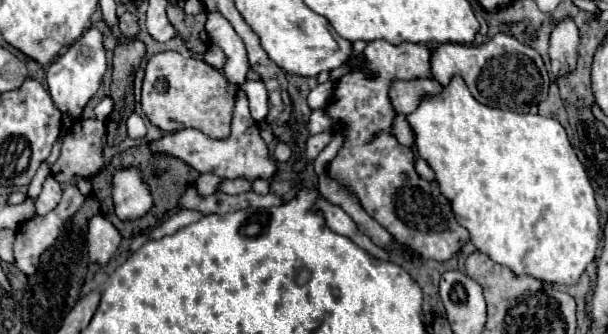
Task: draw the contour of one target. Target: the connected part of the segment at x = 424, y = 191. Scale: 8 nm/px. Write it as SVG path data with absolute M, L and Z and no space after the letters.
M374 40L366 46L366 70L354 70L340 78L326 106L326 112L346 132L346 142L328 164L328 172L360 198L364 210L376 218L396 242L410 246L424 260L444 262L456 256L468 240L468 232L454 220L450 202L442 196L438 182L422 180L414 170L412 150L396 142L390 134L392 118L396 116L388 98L390 82L394 78L430 78L430 54L430 48L410 42L394 46L386 40Z

